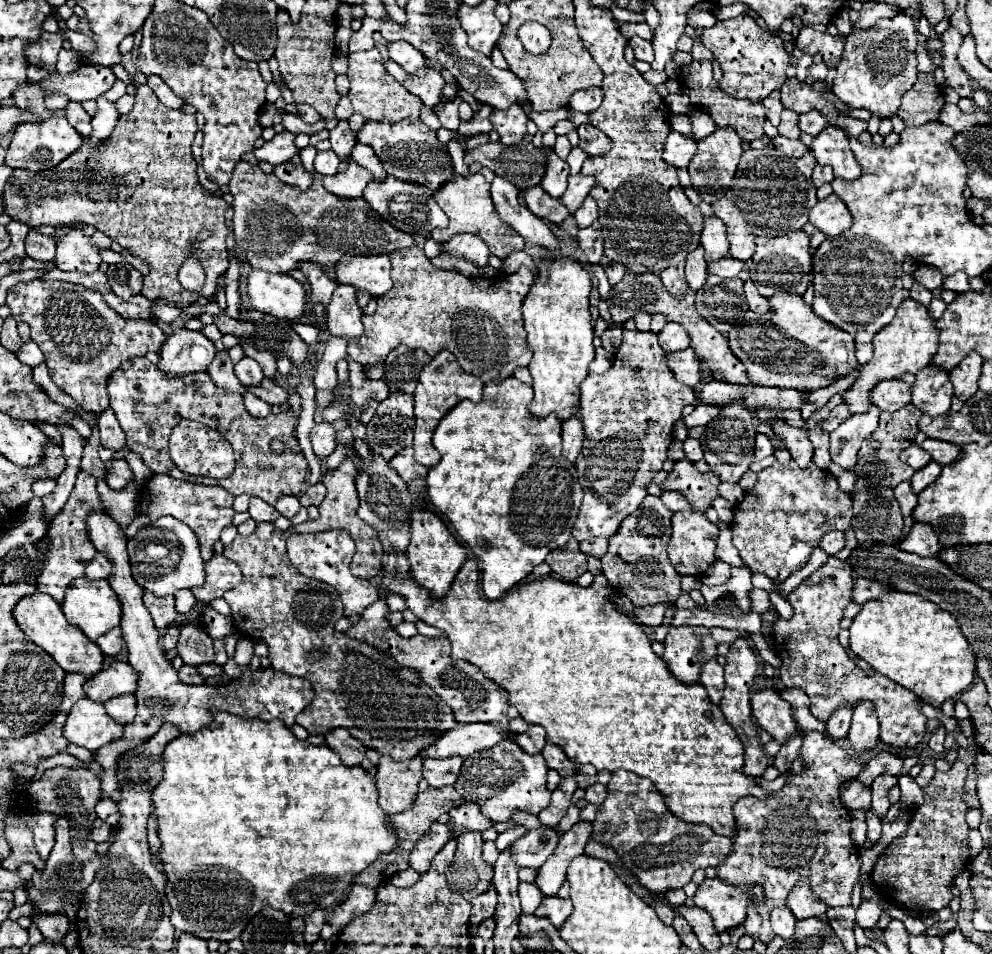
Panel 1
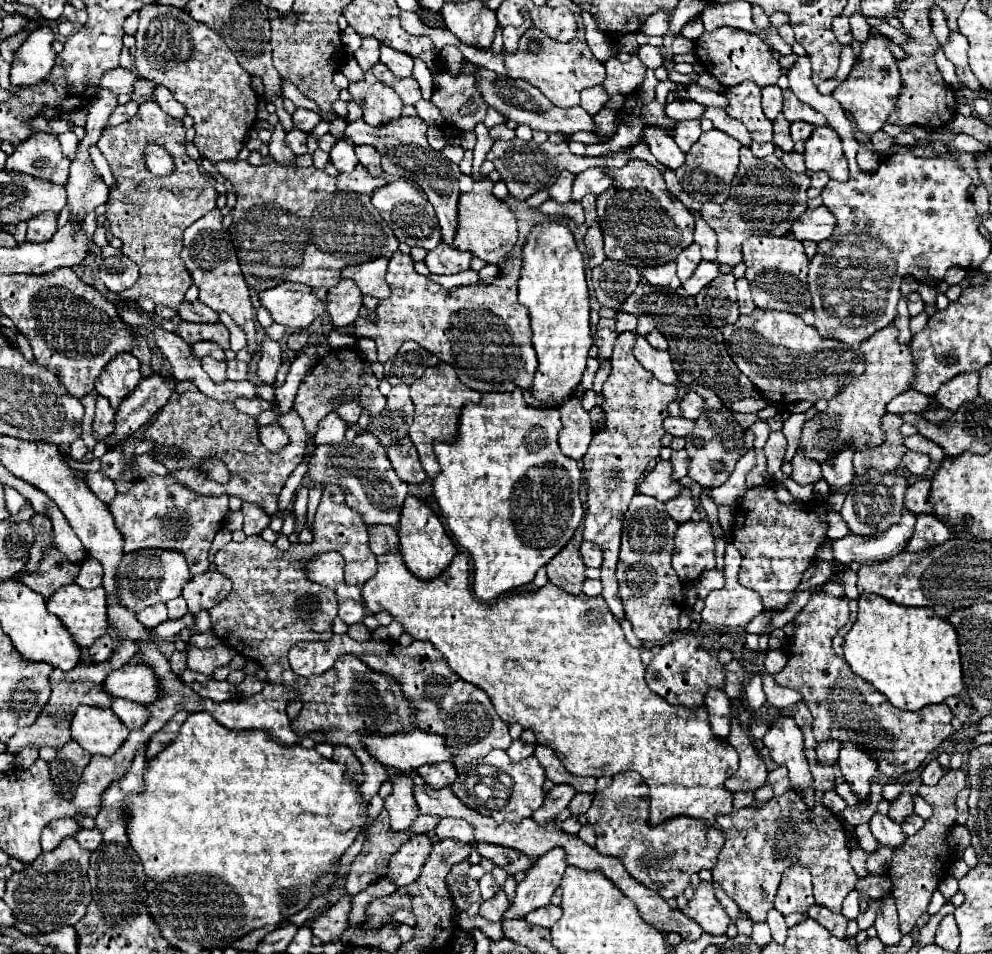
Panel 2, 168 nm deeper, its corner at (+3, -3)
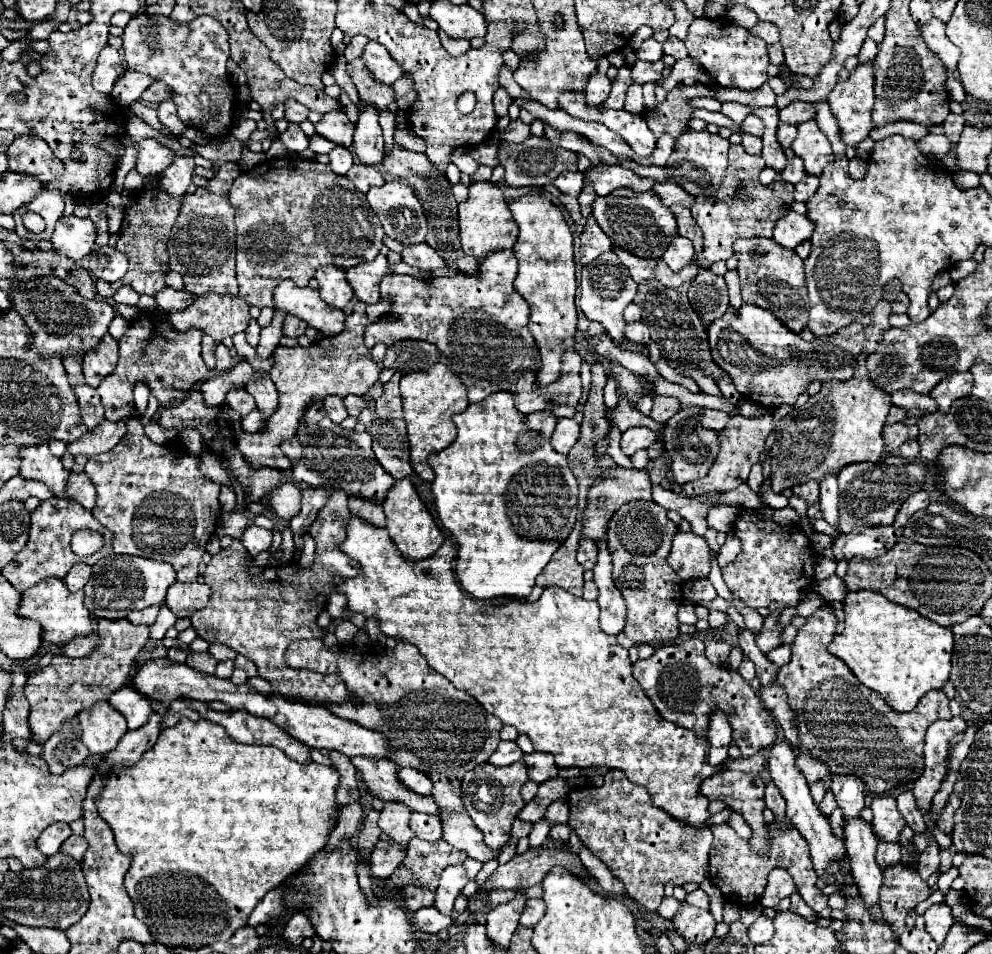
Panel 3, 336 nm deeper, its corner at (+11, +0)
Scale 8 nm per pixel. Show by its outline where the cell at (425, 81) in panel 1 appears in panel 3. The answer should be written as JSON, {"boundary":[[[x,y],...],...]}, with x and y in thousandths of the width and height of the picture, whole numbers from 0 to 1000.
{"boundary":[[[358,61],[354,65],[350,65],[350,78],[354,80],[356,88],[360,90],[360,96],[364,101],[364,105],[376,109],[382,115],[388,115],[390,109],[394,109],[396,103],[396,92],[388,90],[388,88],[380,88],[376,84],[376,80],[372,80],[372,75],[368,75],[366,63]]]}

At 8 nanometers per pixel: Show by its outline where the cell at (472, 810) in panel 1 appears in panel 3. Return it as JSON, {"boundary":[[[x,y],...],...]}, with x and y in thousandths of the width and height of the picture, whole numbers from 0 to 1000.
{"boundary":[[[416,851],[414,860],[412,860],[414,870],[418,872],[418,876],[439,883],[445,878],[445,860],[441,860],[441,855],[434,853],[426,853],[426,851]]]}

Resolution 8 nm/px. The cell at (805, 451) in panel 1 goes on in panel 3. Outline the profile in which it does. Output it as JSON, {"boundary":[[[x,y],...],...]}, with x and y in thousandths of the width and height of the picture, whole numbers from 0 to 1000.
{"boundary":[[[811,505],[807,509],[801,509],[799,518],[809,522],[814,526],[814,530],[820,530],[826,526],[826,507],[824,505]]]}

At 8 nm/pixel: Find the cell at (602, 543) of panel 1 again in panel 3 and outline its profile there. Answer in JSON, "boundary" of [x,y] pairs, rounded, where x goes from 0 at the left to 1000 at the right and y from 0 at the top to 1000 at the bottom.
{"boundary":[[[586,566],[584,568],[584,577],[582,577],[582,589],[590,595],[590,597],[598,597],[598,593],[602,591],[602,568],[598,566]]]}

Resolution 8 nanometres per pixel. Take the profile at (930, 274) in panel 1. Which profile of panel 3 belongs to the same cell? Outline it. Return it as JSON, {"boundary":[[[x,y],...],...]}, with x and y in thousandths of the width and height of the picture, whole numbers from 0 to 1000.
{"boundary":[[[888,314],[870,335],[862,335],[840,352],[811,358],[807,352],[795,348],[777,327],[749,319],[745,325],[733,323],[725,335],[717,338],[713,342],[713,356],[719,379],[739,394],[743,411],[755,421],[781,428],[787,423],[801,423],[803,415],[809,413],[822,398],[856,398],[864,382],[860,375],[864,375],[868,369],[882,369],[884,358],[888,358],[888,348],[896,344],[896,329],[898,319]]]}

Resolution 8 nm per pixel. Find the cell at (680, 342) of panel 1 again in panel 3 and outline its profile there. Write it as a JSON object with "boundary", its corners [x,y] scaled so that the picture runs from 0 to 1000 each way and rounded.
{"boundary":[[[638,338],[638,340],[632,340],[628,344],[628,352],[636,358],[648,358],[648,361],[654,361],[654,344],[648,340],[648,338]]]}

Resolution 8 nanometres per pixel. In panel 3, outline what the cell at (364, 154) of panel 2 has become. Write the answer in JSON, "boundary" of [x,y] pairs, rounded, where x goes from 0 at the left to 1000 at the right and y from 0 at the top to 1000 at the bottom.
{"boundary":[[[374,111],[362,115],[362,128],[356,143],[356,159],[366,172],[382,172],[386,168],[386,143],[382,117]]]}

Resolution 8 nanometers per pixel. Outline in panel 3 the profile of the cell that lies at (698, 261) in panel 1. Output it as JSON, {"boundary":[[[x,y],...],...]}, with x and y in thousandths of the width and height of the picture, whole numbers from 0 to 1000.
{"boundary":[[[680,247],[676,252],[676,256],[672,258],[670,266],[668,266],[668,273],[672,275],[672,279],[682,285],[686,283],[689,279],[693,279],[701,268],[701,262],[699,262],[699,256],[697,252],[691,252],[689,247]]]}

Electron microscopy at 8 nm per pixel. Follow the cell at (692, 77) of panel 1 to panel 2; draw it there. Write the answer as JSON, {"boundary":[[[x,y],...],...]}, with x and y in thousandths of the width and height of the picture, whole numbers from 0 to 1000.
{"boundary":[[[747,87],[743,91],[737,91],[729,97],[735,106],[731,112],[733,121],[747,127],[759,148],[771,150],[779,146],[779,129],[771,125],[767,116],[767,93],[761,87]]]}

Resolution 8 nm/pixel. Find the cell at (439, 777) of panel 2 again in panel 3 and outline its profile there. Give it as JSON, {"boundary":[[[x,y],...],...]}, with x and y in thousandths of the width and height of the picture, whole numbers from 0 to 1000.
{"boundary":[[[400,805],[400,816],[410,828],[414,828],[422,834],[432,834],[434,832],[436,820],[426,809],[420,809],[416,805]]]}

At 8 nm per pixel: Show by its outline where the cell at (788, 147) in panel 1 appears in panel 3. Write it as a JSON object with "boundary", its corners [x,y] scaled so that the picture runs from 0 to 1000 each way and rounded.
{"boundary":[[[803,164],[795,166],[791,178],[787,180],[787,184],[789,184],[789,189],[795,191],[795,193],[807,191],[807,189],[814,184],[814,180],[811,180],[811,176],[809,176],[809,172],[807,172],[807,166],[803,166]]]}

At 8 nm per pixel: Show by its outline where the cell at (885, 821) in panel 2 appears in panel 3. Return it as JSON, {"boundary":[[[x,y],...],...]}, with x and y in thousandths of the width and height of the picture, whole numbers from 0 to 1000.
{"boundary":[[[886,885],[884,906],[888,908],[888,912],[906,906],[906,899],[908,899],[908,887],[906,885]]]}

